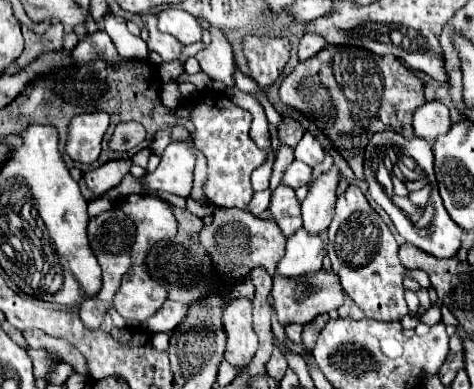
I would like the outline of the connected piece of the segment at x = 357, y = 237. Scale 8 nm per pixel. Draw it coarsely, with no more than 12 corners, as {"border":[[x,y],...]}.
{"border":[[351,184],[327,256],[365,318],[409,314],[399,246]]}

